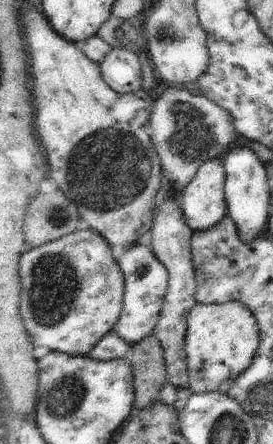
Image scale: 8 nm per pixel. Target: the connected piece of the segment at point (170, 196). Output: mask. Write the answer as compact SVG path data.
M167 184L163 190L163 194L160 199L160 206L156 213L155 227L150 234L150 242L155 249L156 256L168 267L171 272L171 290L167 296L167 303L164 305L163 314L161 315L159 327L155 330L156 335L166 351L166 360L169 368L169 383L178 387L191 388L191 377L187 353L187 336L189 319L191 318L192 311L196 310L199 300L196 299L196 295L199 294L199 283L196 279L196 265L194 265L194 255L192 255L192 239L194 239L195 231L192 230L190 224L187 223L187 217L184 214L181 205L181 193L176 191L173 186Z

